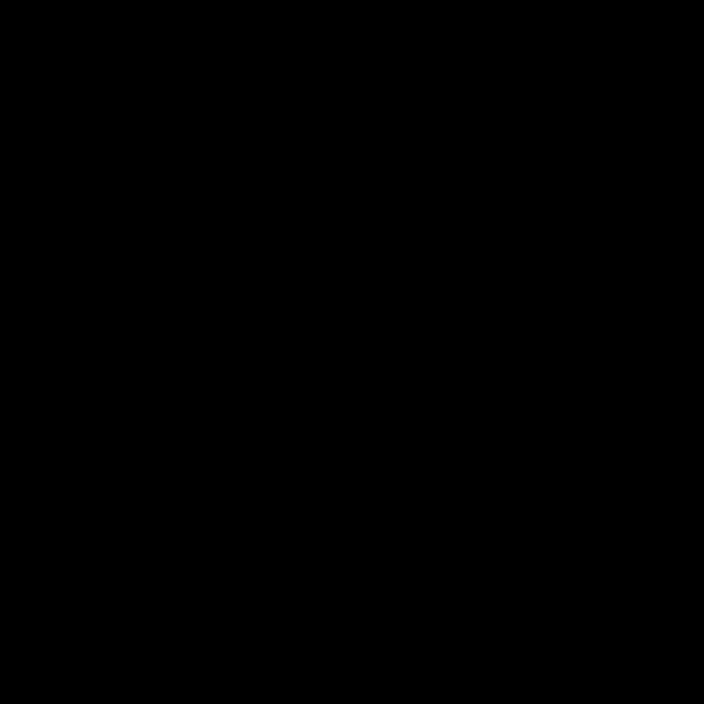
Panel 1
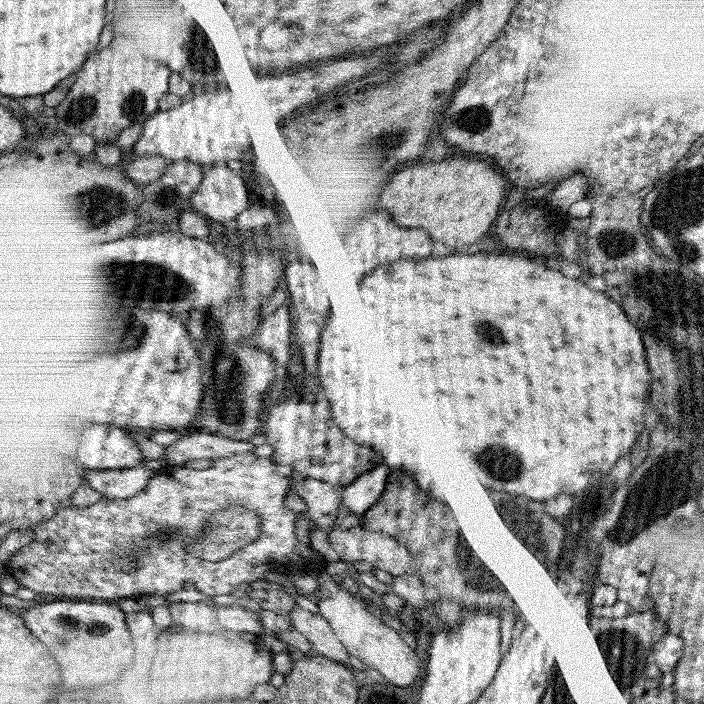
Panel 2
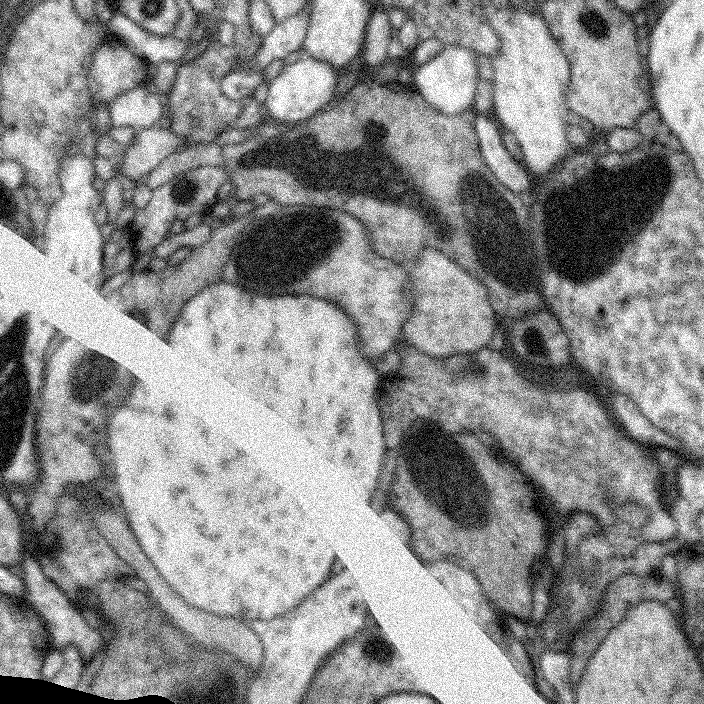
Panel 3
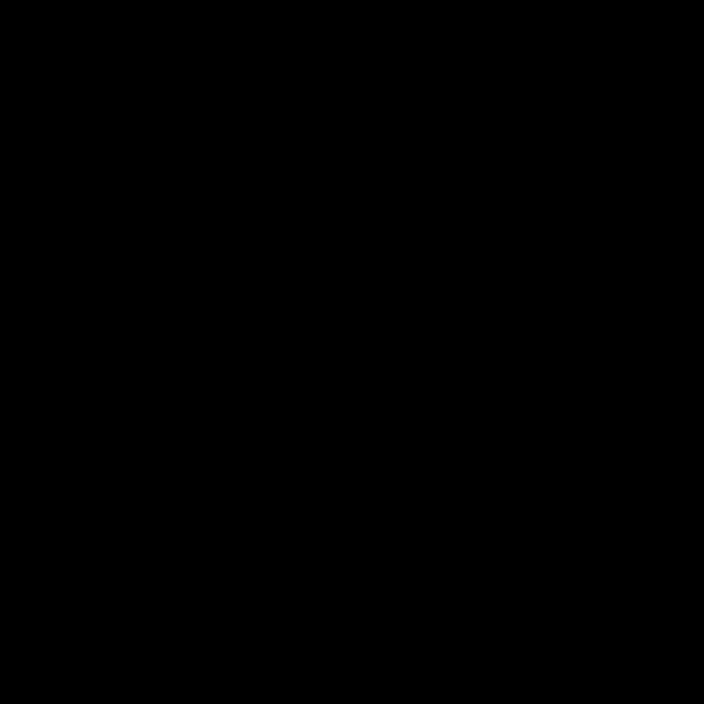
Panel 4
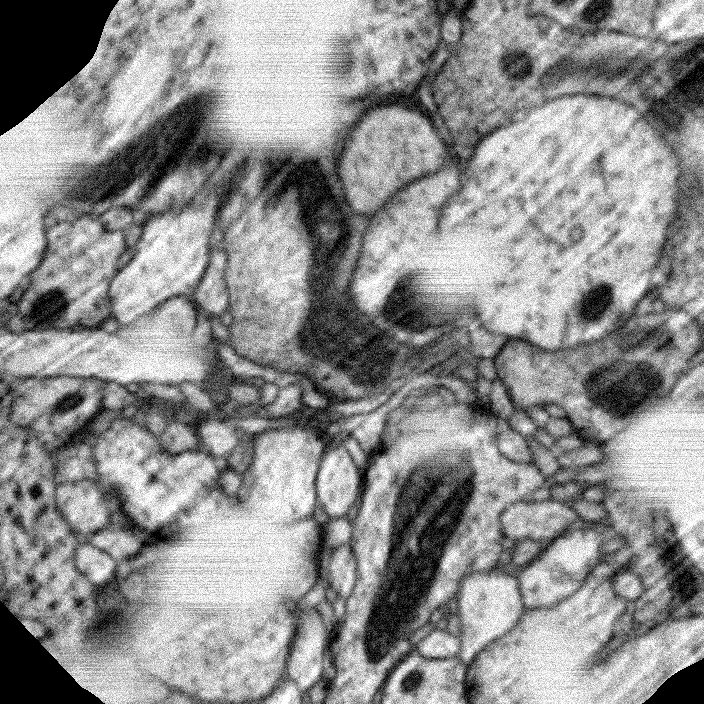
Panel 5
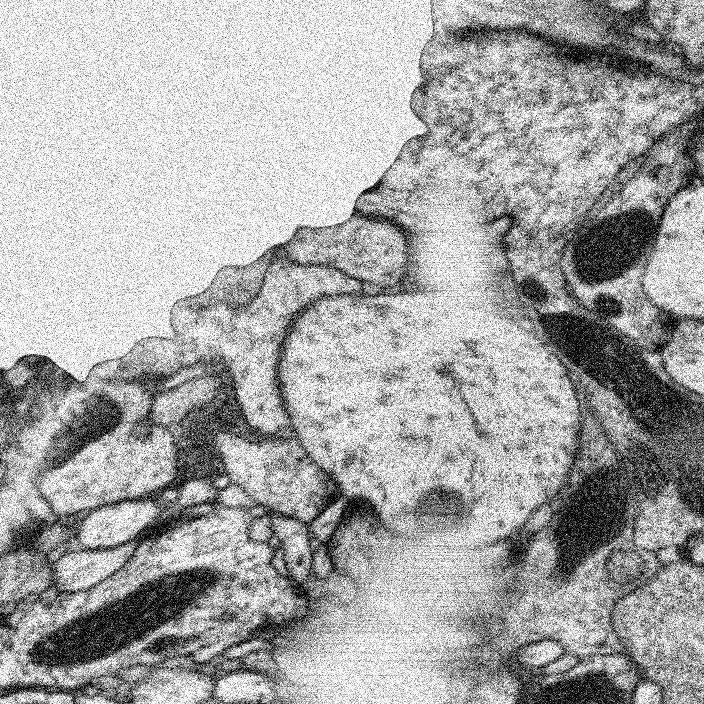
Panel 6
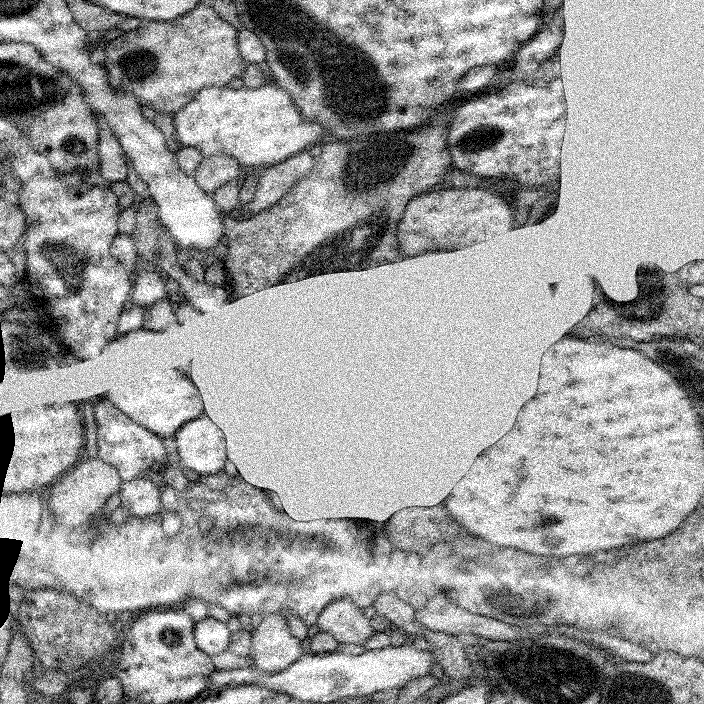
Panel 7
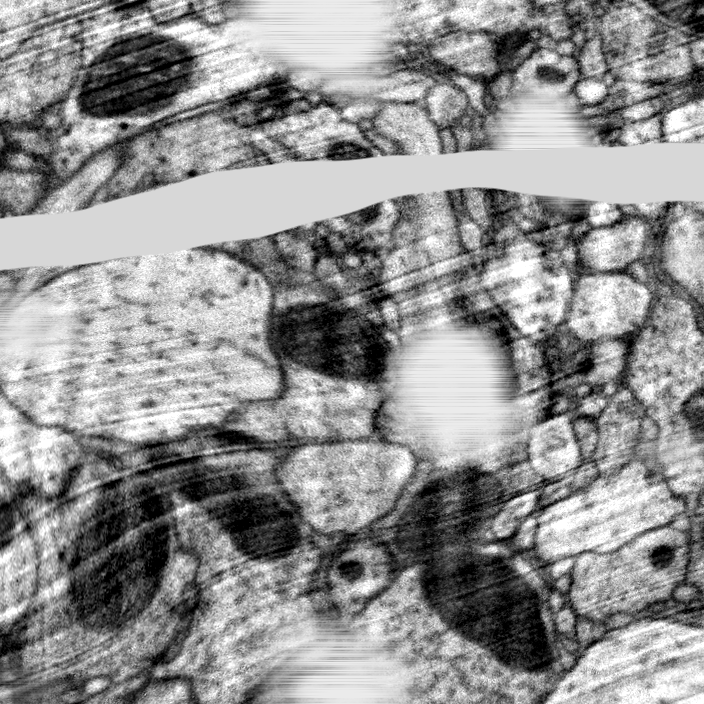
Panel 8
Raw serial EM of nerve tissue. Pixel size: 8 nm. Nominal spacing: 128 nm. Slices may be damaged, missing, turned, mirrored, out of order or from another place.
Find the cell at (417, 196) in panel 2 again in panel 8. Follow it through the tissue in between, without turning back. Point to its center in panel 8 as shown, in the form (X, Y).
(336, 486)

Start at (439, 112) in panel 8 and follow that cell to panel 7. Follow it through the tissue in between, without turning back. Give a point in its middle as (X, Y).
(271, 647)

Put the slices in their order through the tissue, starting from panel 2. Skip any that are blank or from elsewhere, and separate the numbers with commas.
2, 6, 5, 7, 3, 8

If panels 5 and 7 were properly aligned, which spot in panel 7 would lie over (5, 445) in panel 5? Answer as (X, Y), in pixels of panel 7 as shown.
(6, 134)

